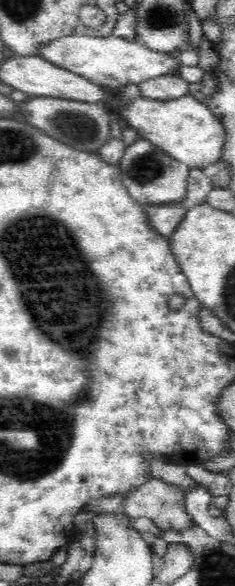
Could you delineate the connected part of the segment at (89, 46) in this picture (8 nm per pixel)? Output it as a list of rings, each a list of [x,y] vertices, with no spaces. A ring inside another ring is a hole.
[[[113,34],[107,37],[72,35],[54,38],[54,40],[38,46],[38,54],[36,55],[56,66],[79,74],[96,85],[112,88],[128,84],[139,85],[145,80],[158,78],[164,74],[178,75],[180,68],[182,68],[178,57],[150,50],[136,39],[124,39]]]

